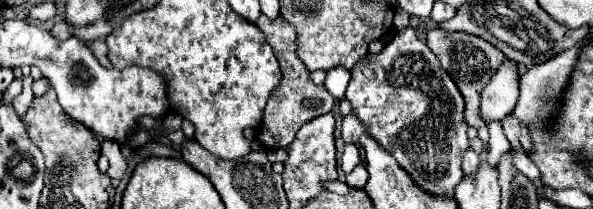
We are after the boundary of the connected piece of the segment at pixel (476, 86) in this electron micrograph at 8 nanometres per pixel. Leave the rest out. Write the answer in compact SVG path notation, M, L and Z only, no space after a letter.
M432 29L426 37L426 43L430 51L440 59L442 67L452 75L454 83L460 87L466 101L466 123L472 125L472 111L476 111L476 93L482 91L482 87L490 81L492 73L506 57L492 43L468 33L446 33L444 29Z

